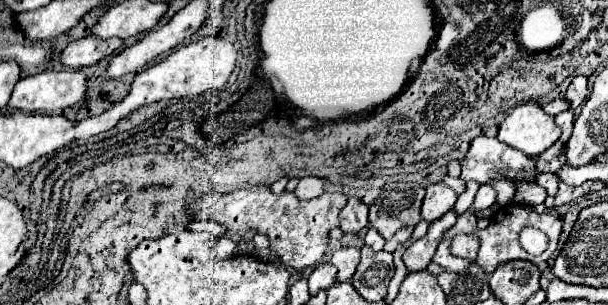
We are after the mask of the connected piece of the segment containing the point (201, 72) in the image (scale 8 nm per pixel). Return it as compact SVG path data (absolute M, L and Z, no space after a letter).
M205 37L201 41L195 41L195 43L175 49L161 63L141 71L131 85L131 93L121 103L113 105L109 111L105 111L97 117L85 119L83 121L83 137L91 137L91 135L113 129L121 119L125 119L139 107L145 107L145 105L151 105L157 101L179 99L179 97L187 97L187 95L199 95L205 91L221 89L235 69L235 59L237 59L237 51L235 51L233 43L229 43L221 37Z

